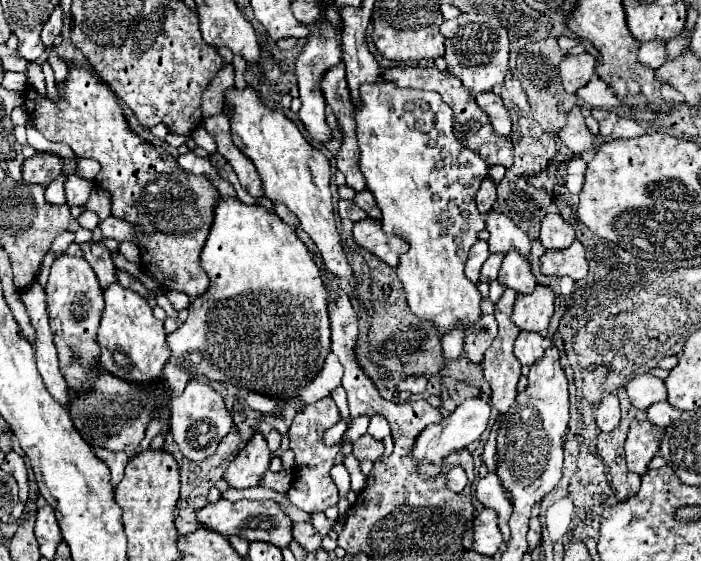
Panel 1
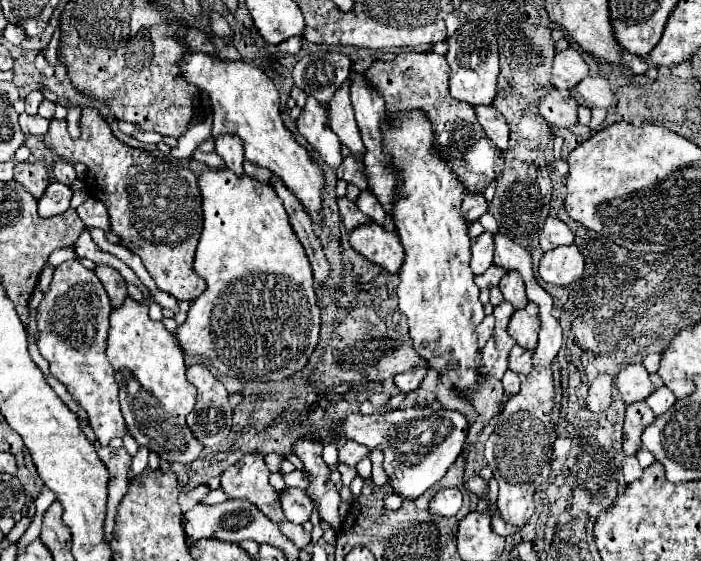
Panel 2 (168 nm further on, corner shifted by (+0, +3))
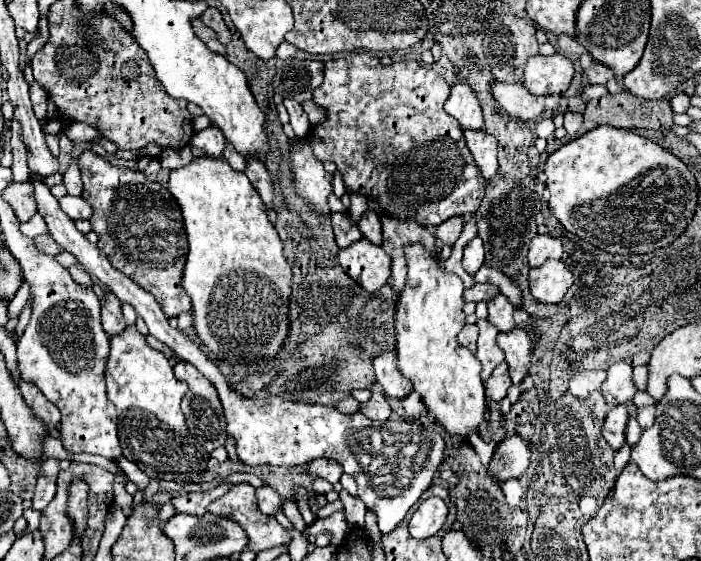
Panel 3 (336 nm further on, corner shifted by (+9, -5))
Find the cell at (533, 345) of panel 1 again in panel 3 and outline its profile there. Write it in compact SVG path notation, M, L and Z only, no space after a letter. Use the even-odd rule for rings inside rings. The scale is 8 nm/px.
M499 363L495 371L491 373L489 381L485 383L485 393L491 397L491 401L501 401L507 395L507 389L511 387L511 377L509 377L509 367L507 363Z

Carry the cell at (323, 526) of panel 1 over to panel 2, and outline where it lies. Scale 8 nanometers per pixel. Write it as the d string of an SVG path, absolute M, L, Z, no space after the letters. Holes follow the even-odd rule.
M284 487L280 491L280 505L284 511L284 517L292 523L306 523L312 513L312 501L308 501L308 495L296 487Z

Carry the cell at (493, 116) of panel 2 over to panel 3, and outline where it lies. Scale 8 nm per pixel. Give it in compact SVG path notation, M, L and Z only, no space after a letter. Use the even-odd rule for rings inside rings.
M465 129L465 141L467 147L475 159L475 163L481 169L481 175L489 181L489 177L493 177L497 173L497 139L493 135L489 135L487 131L479 129Z

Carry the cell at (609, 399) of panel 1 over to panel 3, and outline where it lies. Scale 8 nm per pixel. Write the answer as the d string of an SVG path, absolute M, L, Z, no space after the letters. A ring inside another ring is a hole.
M583 371L583 373L577 373L571 383L569 383L569 393L579 399L579 401L585 401L593 391L599 391L603 381L605 381L605 371Z

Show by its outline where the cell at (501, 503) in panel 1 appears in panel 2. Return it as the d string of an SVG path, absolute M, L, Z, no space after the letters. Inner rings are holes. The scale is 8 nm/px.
M474 475L474 477L468 479L468 489L470 489L472 493L476 493L478 497L482 497L484 493L488 493L488 485L484 483L484 479L482 479L480 475Z

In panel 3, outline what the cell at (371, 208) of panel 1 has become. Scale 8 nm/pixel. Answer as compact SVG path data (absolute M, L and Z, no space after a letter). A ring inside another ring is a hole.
M367 209L367 211L363 213L363 217L359 219L357 227L361 229L361 233L363 233L365 239L373 241L375 245L381 245L381 241L383 241L383 239L381 239L381 225L379 225L379 217L375 215L375 211Z

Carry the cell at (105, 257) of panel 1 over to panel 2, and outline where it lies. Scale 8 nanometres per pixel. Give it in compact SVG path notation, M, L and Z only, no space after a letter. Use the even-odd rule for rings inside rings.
M98 265L96 267L96 275L100 277L108 297L110 297L110 303L112 307L120 307L124 303L124 299L128 297L128 291L126 291L126 281L124 277L114 269L114 267L106 267L106 265Z

